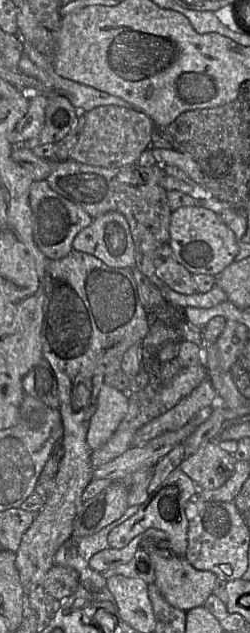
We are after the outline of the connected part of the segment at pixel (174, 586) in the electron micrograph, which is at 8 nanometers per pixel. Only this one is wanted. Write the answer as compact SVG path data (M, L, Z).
M151 550L148 554L154 566L154 584L171 606L185 612L204 607L217 579L213 572L194 568L185 557L163 559Z

